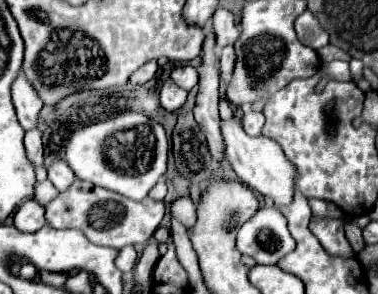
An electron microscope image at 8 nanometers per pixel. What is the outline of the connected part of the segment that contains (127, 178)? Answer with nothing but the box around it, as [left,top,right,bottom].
[67,113,169,201]

